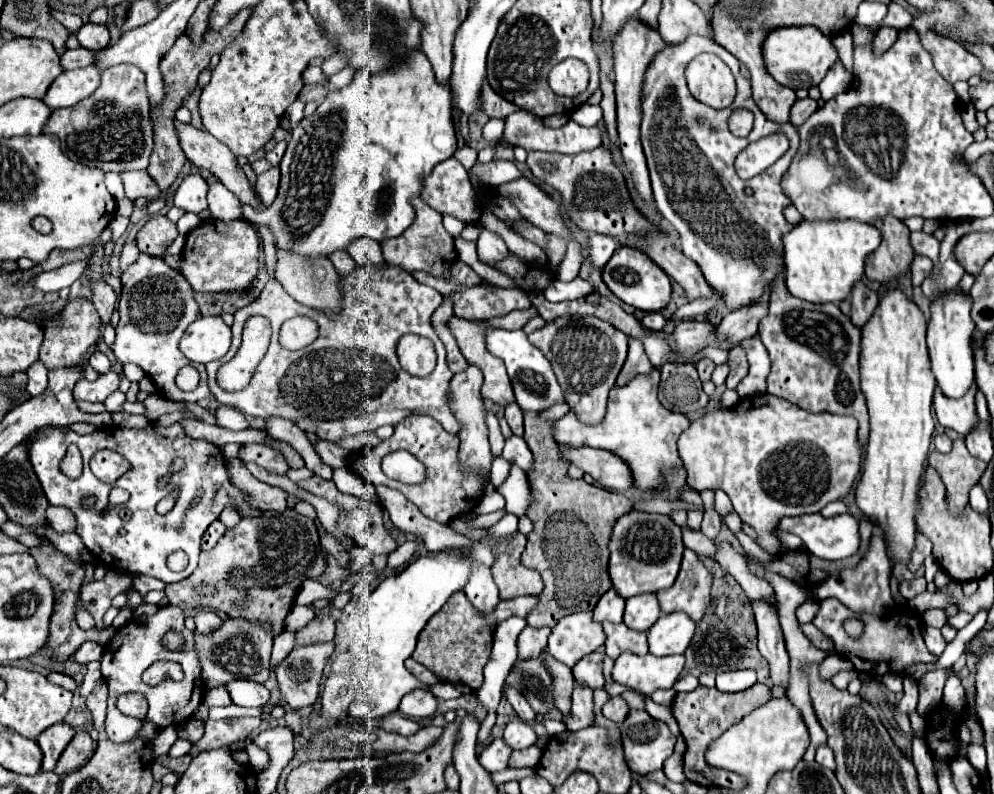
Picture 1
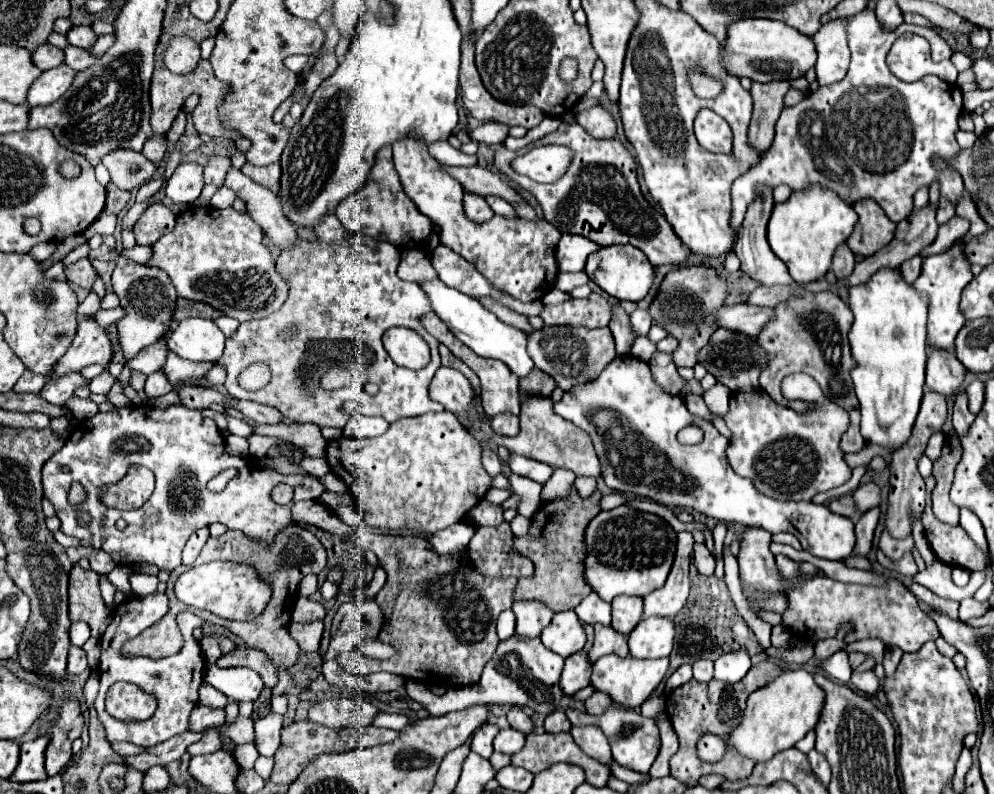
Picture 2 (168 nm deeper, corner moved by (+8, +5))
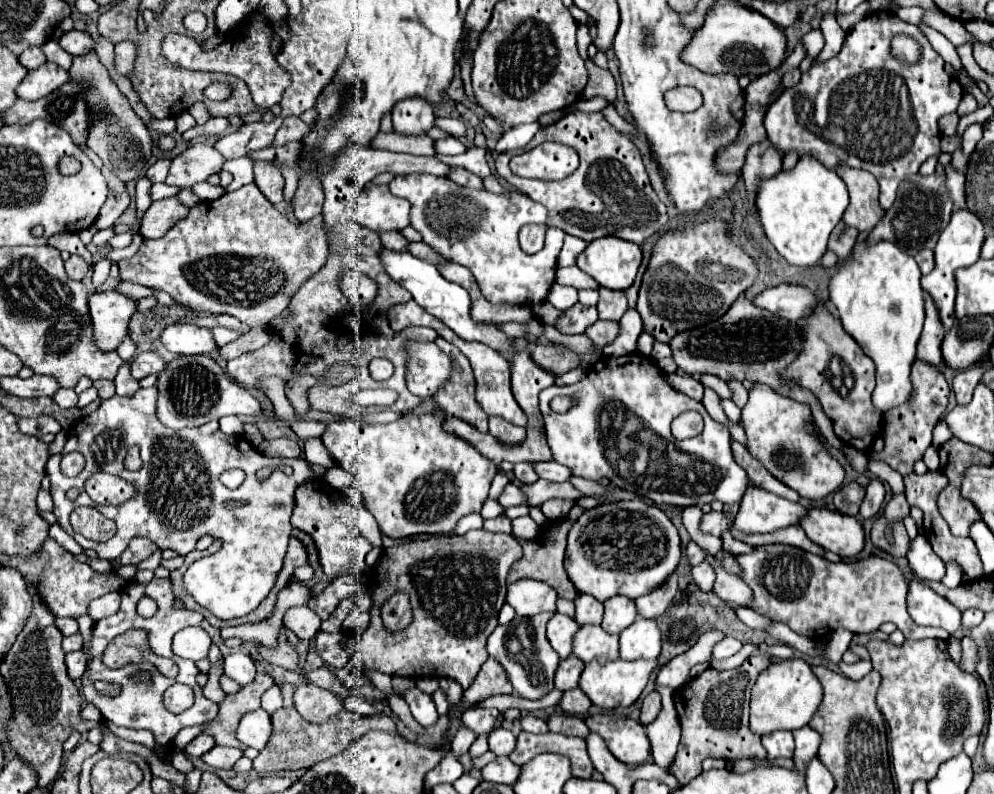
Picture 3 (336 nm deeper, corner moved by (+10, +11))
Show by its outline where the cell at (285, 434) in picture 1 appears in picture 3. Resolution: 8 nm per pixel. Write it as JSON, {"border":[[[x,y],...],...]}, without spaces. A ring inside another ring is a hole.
{"border":[[[188,355],[172,359],[166,369],[158,375],[158,401],[156,401],[156,415],[158,421],[172,429],[184,427],[200,427],[212,419],[222,419],[226,415],[258,415],[260,403],[248,389],[232,383],[222,367],[208,355]]]}

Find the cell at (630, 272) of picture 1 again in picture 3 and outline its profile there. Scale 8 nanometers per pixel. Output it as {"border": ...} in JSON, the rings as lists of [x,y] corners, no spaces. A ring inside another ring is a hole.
{"border":[[[602,237],[598,241],[592,241],[576,257],[576,265],[594,277],[600,287],[620,291],[628,289],[634,283],[640,261],[640,247],[618,237]]]}

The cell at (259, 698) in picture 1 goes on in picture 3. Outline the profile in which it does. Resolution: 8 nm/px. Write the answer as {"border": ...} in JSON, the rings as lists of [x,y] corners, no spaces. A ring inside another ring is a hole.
{"border":[[[240,651],[226,655],[224,659],[224,675],[234,679],[240,685],[248,685],[256,675],[256,665],[250,655],[244,655]]]}

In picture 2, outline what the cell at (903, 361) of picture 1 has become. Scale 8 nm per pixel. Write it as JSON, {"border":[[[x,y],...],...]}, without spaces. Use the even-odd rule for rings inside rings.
{"border":[[[878,271],[868,283],[860,287],[850,287],[850,299],[848,305],[854,313],[854,323],[850,327],[848,339],[852,347],[852,359],[856,367],[850,371],[850,377],[854,381],[856,397],[860,401],[862,409],[862,423],[860,431],[866,443],[884,447],[890,451],[898,451],[912,435],[914,421],[920,411],[920,399],[922,399],[922,387],[924,387],[924,369],[926,369],[926,307],[924,299],[912,291],[912,285],[902,281],[902,275],[898,271]]]}

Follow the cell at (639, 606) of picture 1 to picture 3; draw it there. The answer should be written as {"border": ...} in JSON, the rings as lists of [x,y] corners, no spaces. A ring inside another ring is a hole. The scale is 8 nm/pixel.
{"border":[[[612,597],[604,601],[604,619],[602,629],[608,633],[622,633],[636,619],[636,605],[628,597]]]}

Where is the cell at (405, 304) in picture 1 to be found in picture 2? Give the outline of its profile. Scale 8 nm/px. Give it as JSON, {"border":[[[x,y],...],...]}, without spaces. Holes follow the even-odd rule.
{"border":[[[352,233],[350,245],[330,245],[324,241],[310,243],[300,239],[298,247],[282,253],[276,261],[276,271],[288,283],[288,297],[282,309],[264,319],[240,323],[240,327],[226,339],[224,353],[216,363],[226,369],[224,387],[228,395],[234,399],[276,407],[294,423],[314,423],[318,427],[338,429],[342,429],[350,419],[350,413],[344,411],[342,405],[350,399],[362,399],[364,393],[370,415],[378,413],[378,397],[382,393],[382,417],[388,423],[398,421],[400,417],[442,411],[444,407],[428,397],[428,385],[440,367],[438,341],[424,329],[420,321],[432,311],[432,305],[418,283],[398,279],[398,263],[400,251],[394,245],[368,239],[366,235]],[[290,325],[294,325],[298,333],[290,341],[278,339],[278,331]],[[396,325],[418,331],[430,345],[432,359],[424,369],[412,371],[398,367],[384,351],[382,335],[386,329]],[[378,355],[382,355],[382,363],[378,361]],[[252,363],[264,363],[272,373],[270,383],[260,391],[246,391],[238,385],[238,375]],[[334,365],[362,365],[368,369],[368,389],[366,385],[356,383],[334,391],[322,389],[320,379]]]}

